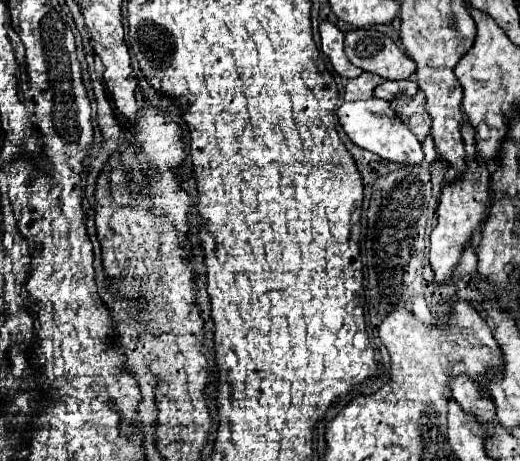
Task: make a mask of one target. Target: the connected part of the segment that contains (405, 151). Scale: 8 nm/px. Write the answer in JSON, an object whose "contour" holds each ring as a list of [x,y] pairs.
{"contour":[[[365,99],[365,101],[353,101],[353,103],[343,103],[337,111],[339,123],[343,127],[343,131],[349,135],[349,139],[379,155],[385,161],[393,161],[393,163],[403,163],[403,165],[421,165],[423,163],[423,149],[421,149],[421,141],[401,123],[401,119],[391,111],[389,103],[385,99]]]}

